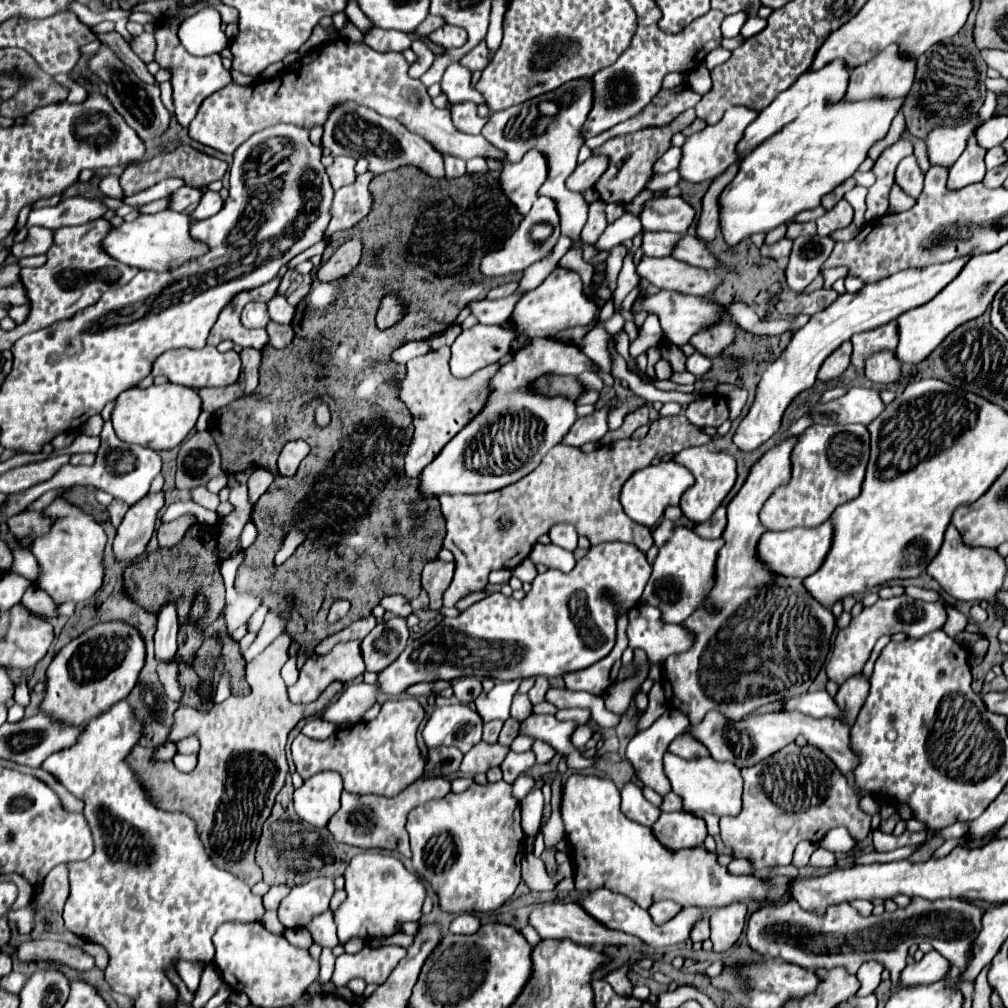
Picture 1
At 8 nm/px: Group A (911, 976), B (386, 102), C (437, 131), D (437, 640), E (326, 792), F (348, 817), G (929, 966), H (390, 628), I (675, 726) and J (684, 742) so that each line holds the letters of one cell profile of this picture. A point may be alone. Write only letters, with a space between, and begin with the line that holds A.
A G
B C
D
E
F
H
I
J

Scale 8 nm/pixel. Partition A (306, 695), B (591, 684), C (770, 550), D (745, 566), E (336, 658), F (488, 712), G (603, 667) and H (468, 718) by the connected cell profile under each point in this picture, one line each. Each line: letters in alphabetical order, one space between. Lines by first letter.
A E
B G
C
D
F
H

